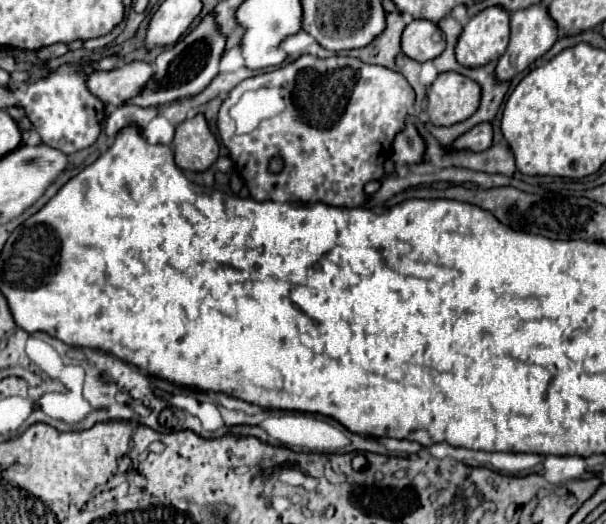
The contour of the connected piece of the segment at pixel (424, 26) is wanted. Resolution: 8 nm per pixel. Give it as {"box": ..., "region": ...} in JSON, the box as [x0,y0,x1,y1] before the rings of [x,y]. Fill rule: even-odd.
{"box":[402,19,446,63],"region":[[[414,19],[402,33],[402,51],[410,59],[424,63],[436,59],[446,47],[444,35],[436,23]]]}

